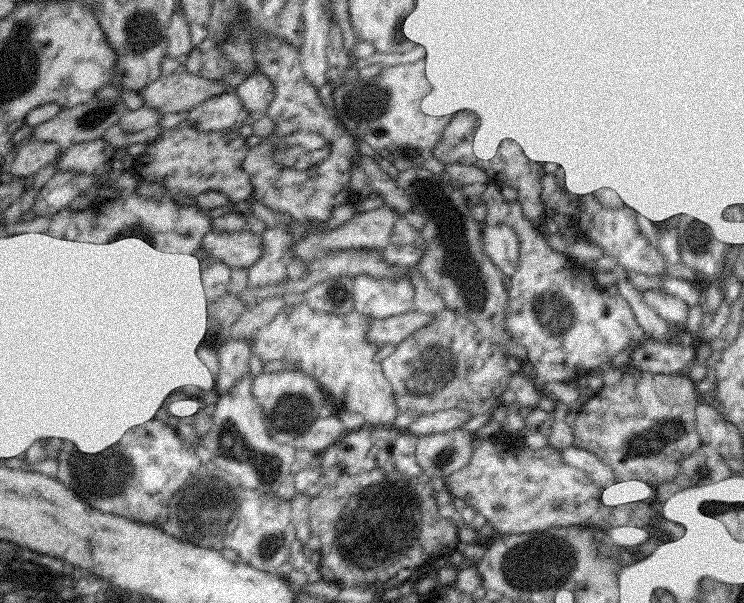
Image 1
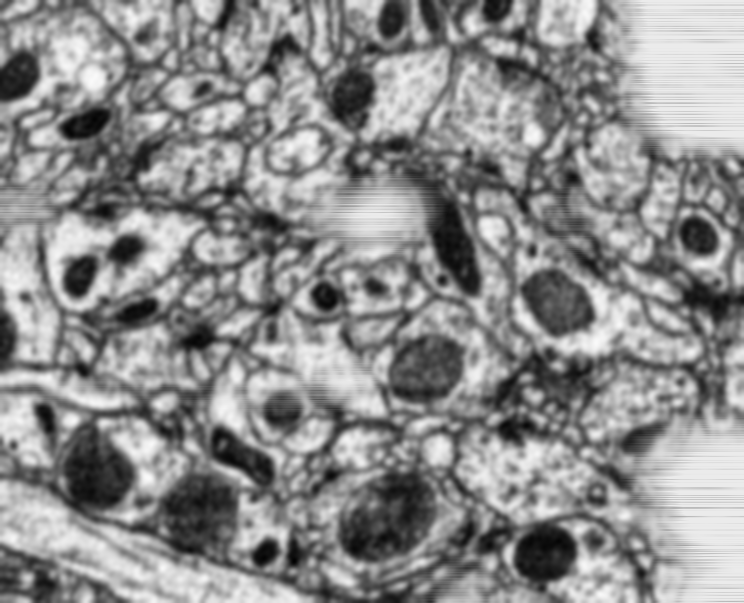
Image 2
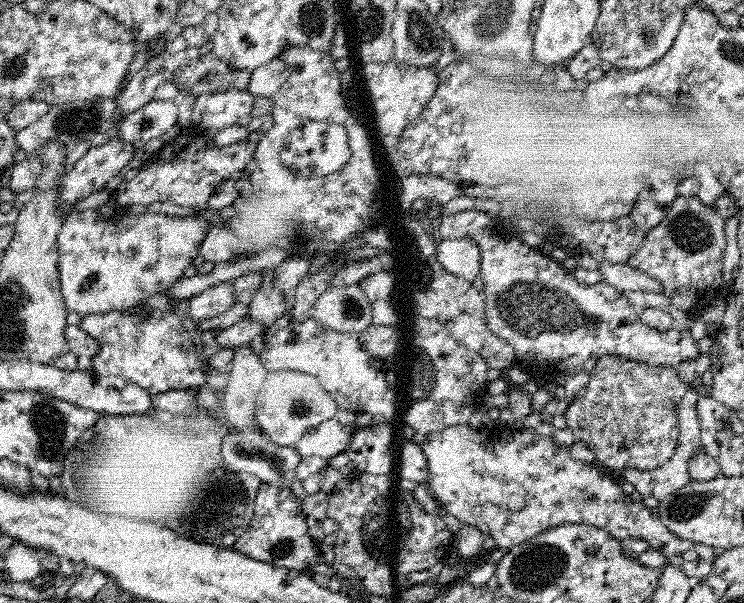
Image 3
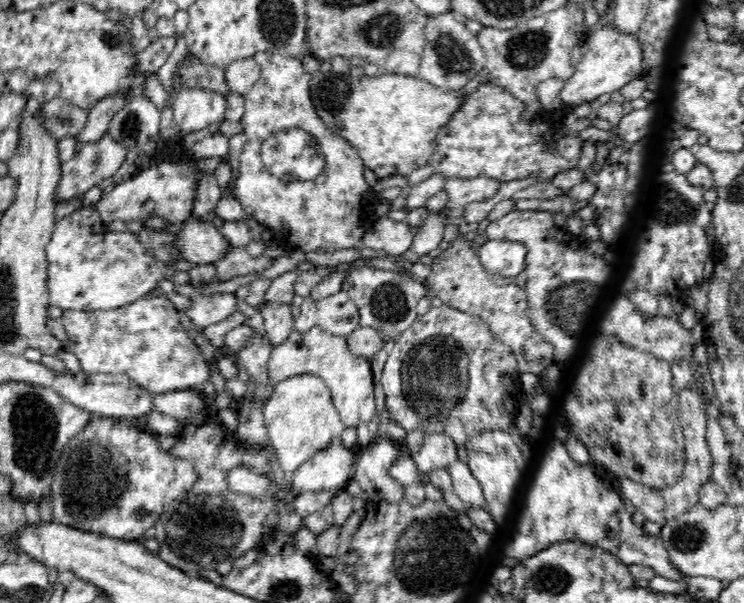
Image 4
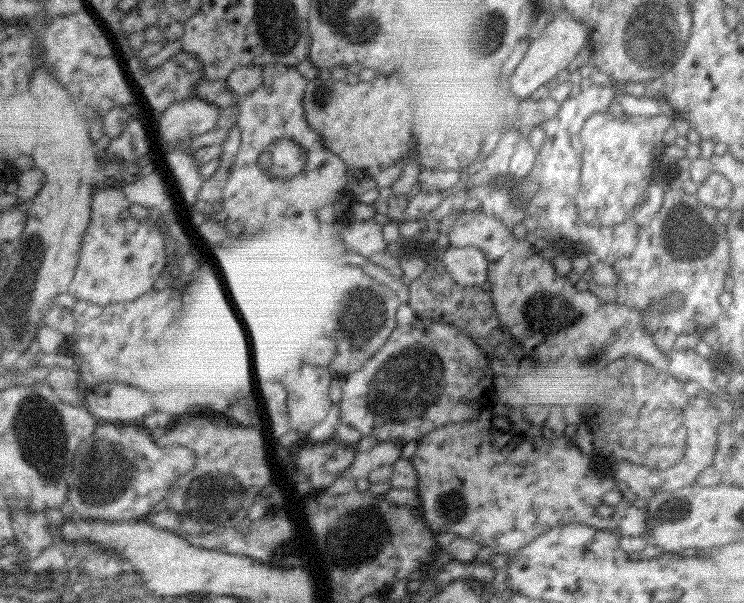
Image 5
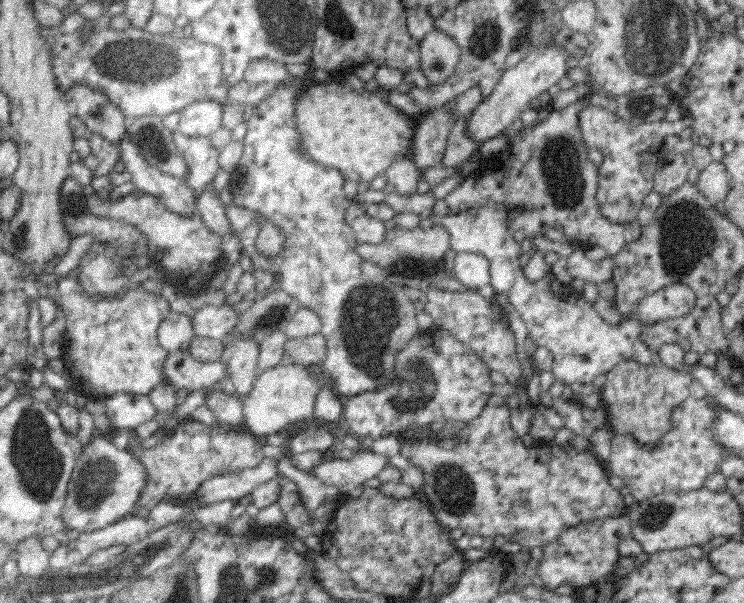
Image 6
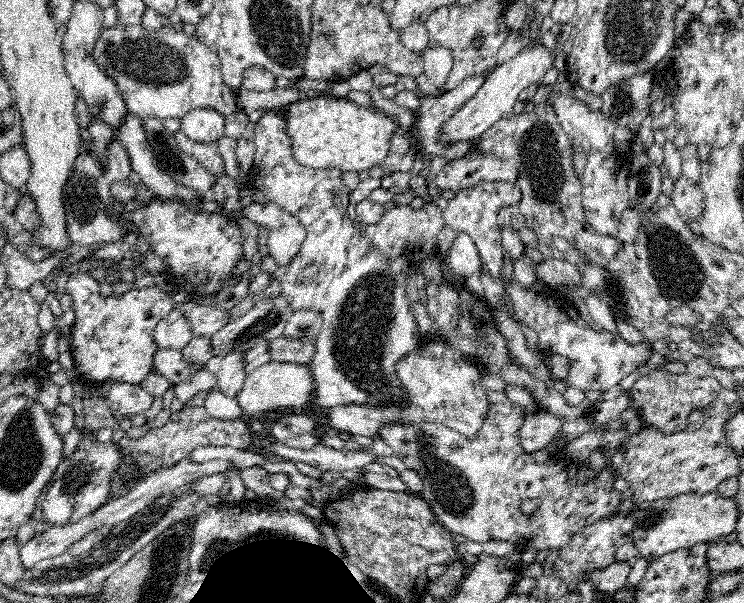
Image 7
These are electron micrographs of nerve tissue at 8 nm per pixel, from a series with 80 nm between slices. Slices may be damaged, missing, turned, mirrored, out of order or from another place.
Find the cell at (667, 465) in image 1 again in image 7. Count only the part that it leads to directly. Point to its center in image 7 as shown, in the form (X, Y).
(668, 398)

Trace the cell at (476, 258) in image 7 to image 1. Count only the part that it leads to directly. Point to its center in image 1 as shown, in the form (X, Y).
(502, 244)

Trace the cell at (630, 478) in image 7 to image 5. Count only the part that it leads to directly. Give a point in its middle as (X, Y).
(703, 419)

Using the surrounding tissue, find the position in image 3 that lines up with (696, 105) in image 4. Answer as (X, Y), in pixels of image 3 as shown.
(710, 103)

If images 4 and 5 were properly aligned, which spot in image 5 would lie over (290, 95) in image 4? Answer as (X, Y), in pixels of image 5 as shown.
(288, 99)

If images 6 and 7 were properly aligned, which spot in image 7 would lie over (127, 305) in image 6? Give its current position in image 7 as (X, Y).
(135, 303)

